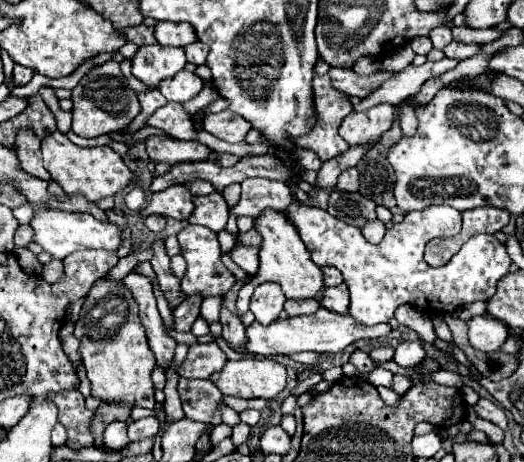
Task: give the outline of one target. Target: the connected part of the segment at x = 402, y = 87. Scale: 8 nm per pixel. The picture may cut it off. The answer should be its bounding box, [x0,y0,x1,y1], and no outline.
[354,58,458,110]

